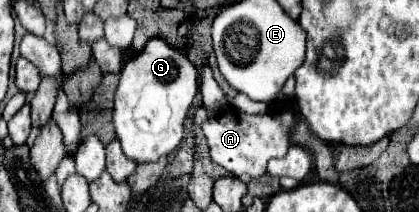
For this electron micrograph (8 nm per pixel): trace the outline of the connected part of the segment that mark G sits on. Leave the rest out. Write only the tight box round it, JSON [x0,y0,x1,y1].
[114,37,198,163]

